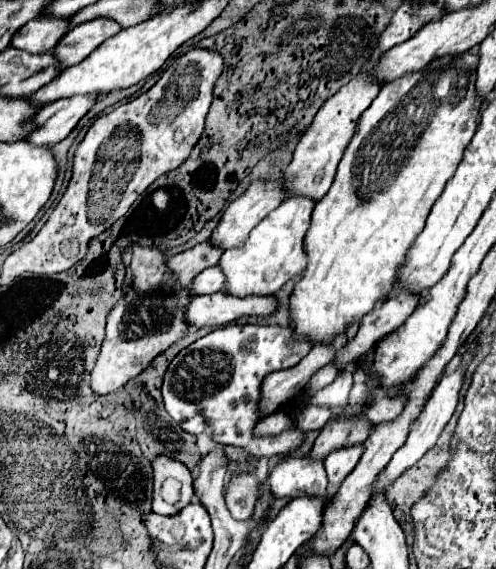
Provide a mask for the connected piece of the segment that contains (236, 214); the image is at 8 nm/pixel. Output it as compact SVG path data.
M261 179L253 181L247 191L239 199L235 199L223 213L219 225L213 231L213 243L223 249L241 247L251 229L285 199L287 197L285 191L281 191L281 181L273 187L269 187Z

